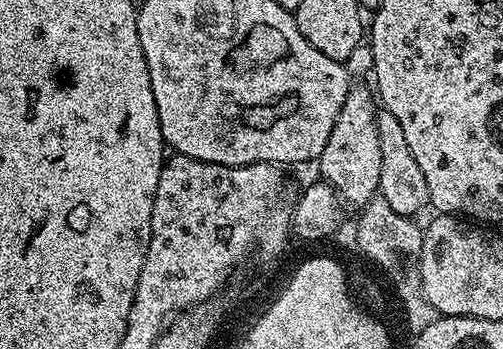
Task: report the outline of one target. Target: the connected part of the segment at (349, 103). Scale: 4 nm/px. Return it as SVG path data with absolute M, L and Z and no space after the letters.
M359 83L354 84L346 99L343 100L339 119L335 119L335 127L331 127L331 139L327 139L327 147L323 147L323 155L319 158L320 176L337 192L346 206L360 207L366 205L371 198L379 193L379 127L377 114L379 101L372 88L364 89Z

